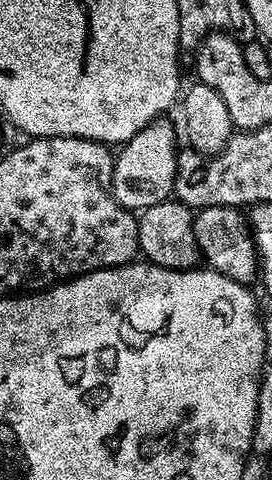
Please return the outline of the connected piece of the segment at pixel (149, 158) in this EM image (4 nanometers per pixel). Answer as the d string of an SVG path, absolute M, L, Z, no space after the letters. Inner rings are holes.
M167 119L153 120L121 145L112 167L112 193L124 209L141 212L169 199L175 191L178 147L176 134Z

